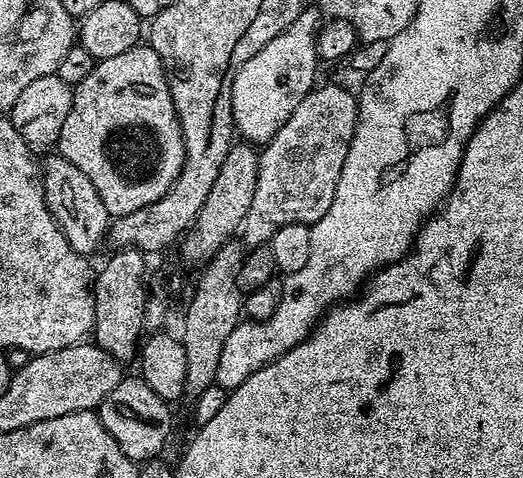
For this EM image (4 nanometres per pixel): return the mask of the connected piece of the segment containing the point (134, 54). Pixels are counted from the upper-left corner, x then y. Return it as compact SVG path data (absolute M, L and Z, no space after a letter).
M137 45L126 49L126 53L118 53L118 57L106 57L99 60L96 67L90 69L89 75L81 83L75 84L70 113L66 117L66 122L62 124L58 151L66 161L70 161L70 165L78 165L78 169L82 169L82 173L86 173L86 177L90 177L90 185L94 185L94 189L98 189L98 197L102 197L102 205L106 205L109 216L112 217L134 213L146 205L154 205L154 201L161 199L172 188L174 181L180 175L180 170L184 168L184 142L182 141L180 122L174 109L174 101L170 97L168 72L165 71L158 53L154 53L151 45Z

